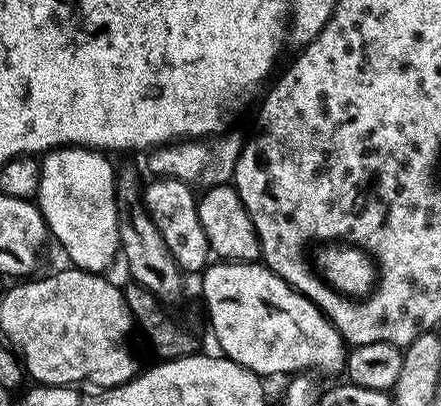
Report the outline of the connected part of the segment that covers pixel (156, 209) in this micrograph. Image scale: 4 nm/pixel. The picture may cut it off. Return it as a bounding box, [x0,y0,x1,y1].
[142,178,210,272]

